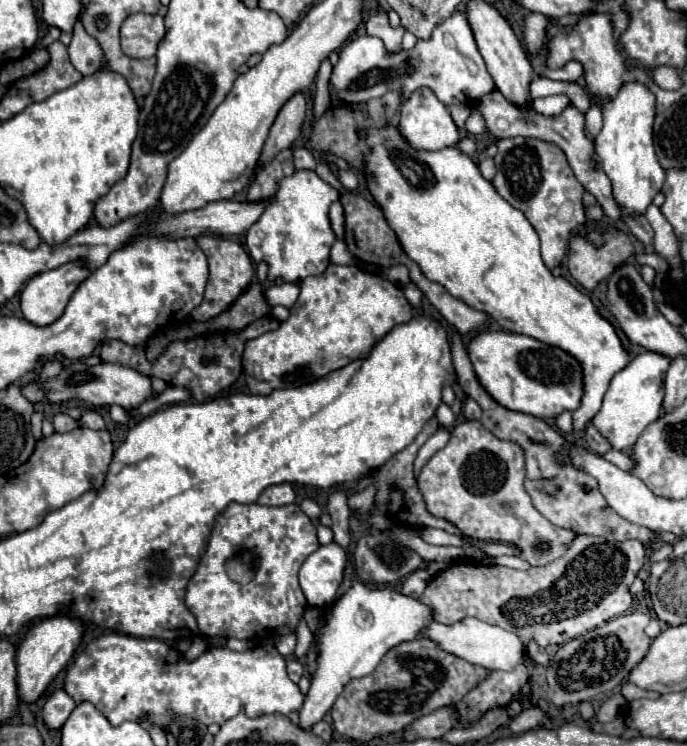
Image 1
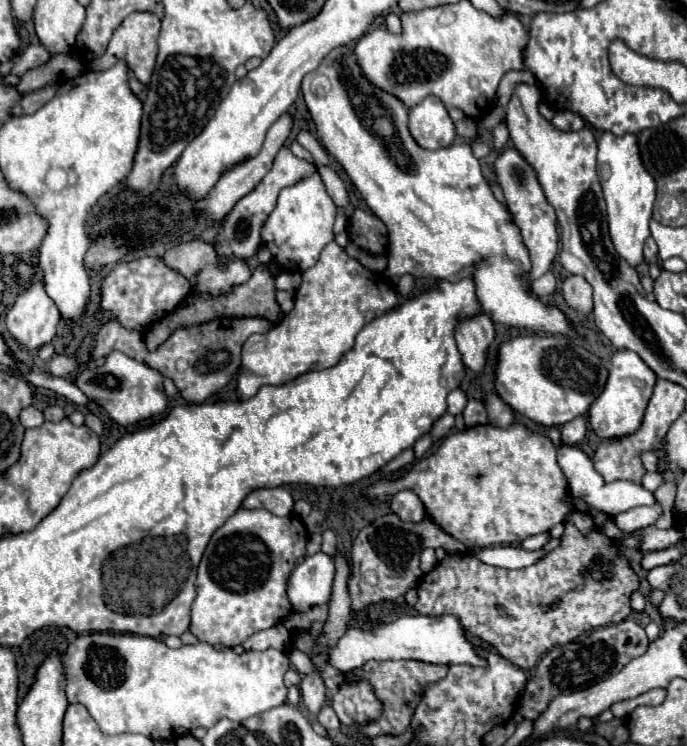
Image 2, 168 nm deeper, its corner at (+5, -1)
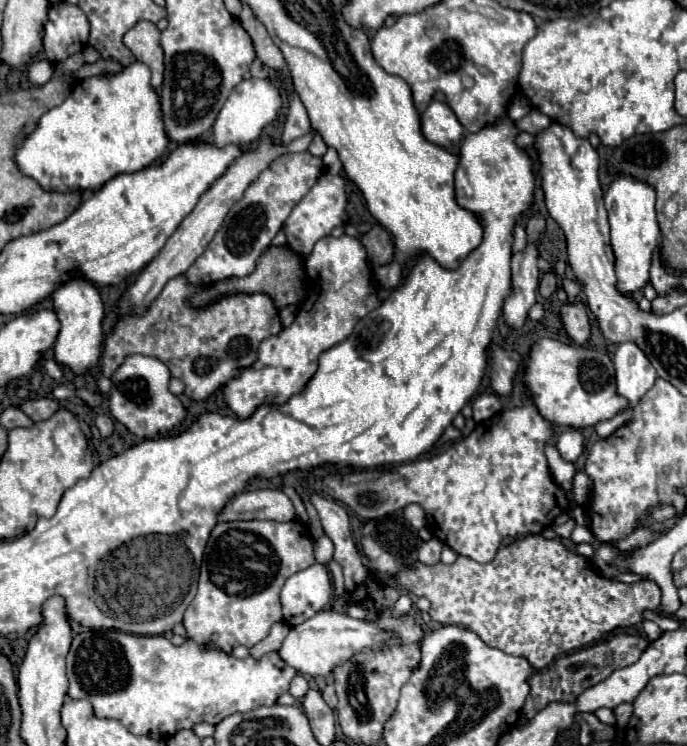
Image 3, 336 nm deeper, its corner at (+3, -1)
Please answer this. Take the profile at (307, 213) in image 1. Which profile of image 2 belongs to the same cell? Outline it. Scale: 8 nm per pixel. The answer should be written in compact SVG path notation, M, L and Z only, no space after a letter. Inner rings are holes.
M315 172L293 186L281 190L275 210L263 224L261 242L273 254L273 266L277 270L299 270L305 272L313 268L319 260L321 250L333 242L333 222L335 222L335 204L325 192L321 176Z

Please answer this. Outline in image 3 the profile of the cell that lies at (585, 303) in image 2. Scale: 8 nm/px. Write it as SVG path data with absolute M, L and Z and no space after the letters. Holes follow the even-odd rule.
M565 304L559 310L561 322L575 344L585 344L589 340L589 318L583 304Z

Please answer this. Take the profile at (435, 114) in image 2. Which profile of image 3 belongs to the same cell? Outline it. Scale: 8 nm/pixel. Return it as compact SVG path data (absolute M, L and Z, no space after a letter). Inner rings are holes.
M431 102L431 106L421 114L421 130L429 142L447 150L457 148L463 138L461 122L443 102Z

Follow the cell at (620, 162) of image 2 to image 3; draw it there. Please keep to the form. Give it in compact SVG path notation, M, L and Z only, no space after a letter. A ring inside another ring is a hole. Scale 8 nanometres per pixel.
M615 176L607 194L605 208L611 224L611 248L615 254L615 272L617 272L617 290L621 294L633 296L649 284L649 268L655 248L659 246L659 224L655 218L655 190L639 180L629 176Z

